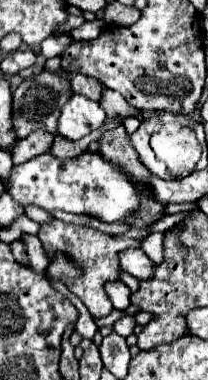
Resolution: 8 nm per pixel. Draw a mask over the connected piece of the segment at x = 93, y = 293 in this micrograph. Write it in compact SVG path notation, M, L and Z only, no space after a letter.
M146 203L146 207L142 207L142 211L134 211L132 217L136 217L134 221L128 221L128 217L124 219L124 223L130 227L126 233L122 235L110 235L110 233L100 233L98 229L92 229L88 225L76 225L76 223L64 223L64 221L56 221L52 219L50 223L42 223L40 231L38 231L38 239L42 241L42 247L48 255L48 259L54 259L56 253L64 253L70 255L70 259L78 259L78 263L82 263L82 267L86 267L86 271L82 271L82 279L78 279L78 283L70 283L70 291L86 305L86 309L90 311L90 315L94 317L108 317L112 313L112 303L104 291L104 283L108 281L118 281L120 279L120 263L118 263L118 253L124 249L138 249L144 237L150 235L148 227L162 219L166 215L164 205L160 203Z

